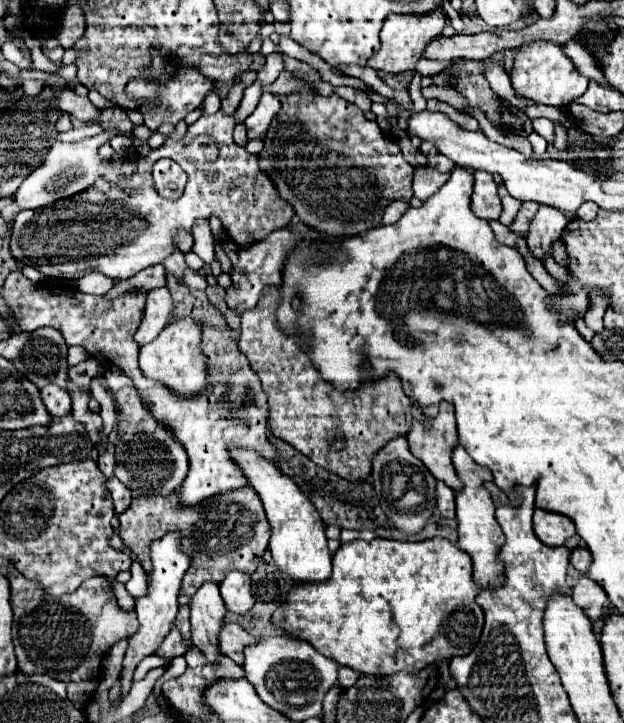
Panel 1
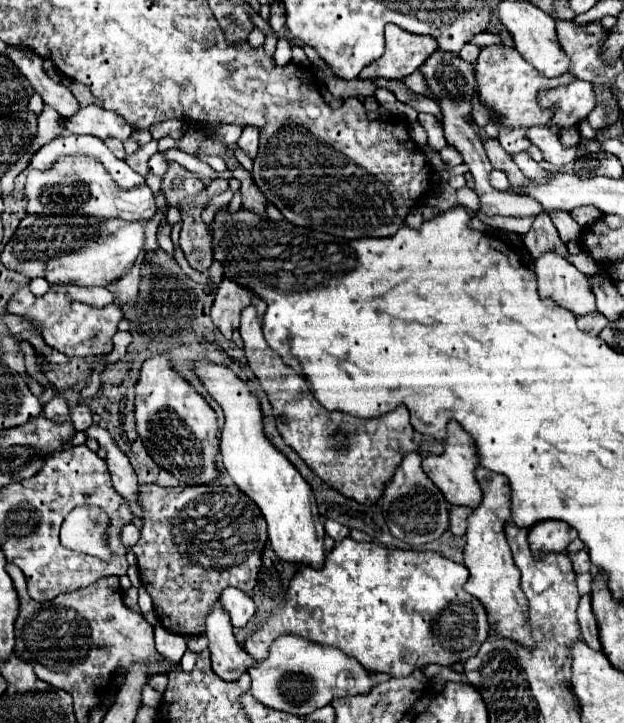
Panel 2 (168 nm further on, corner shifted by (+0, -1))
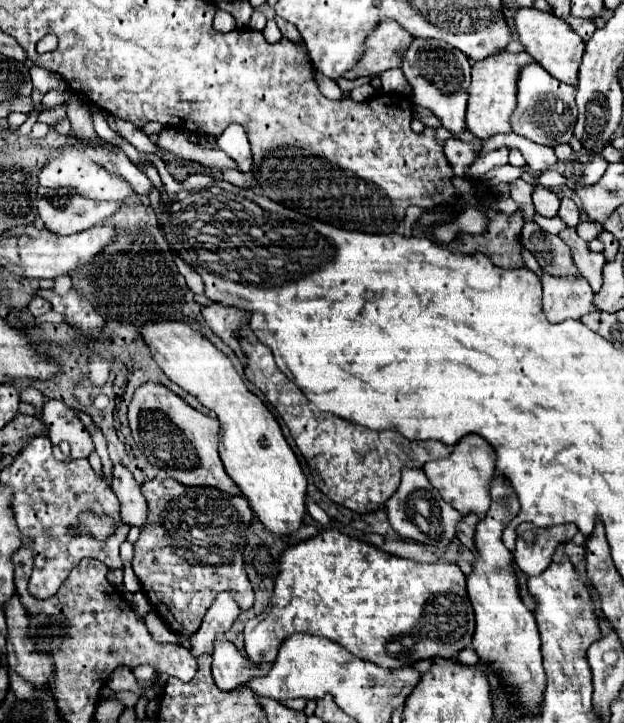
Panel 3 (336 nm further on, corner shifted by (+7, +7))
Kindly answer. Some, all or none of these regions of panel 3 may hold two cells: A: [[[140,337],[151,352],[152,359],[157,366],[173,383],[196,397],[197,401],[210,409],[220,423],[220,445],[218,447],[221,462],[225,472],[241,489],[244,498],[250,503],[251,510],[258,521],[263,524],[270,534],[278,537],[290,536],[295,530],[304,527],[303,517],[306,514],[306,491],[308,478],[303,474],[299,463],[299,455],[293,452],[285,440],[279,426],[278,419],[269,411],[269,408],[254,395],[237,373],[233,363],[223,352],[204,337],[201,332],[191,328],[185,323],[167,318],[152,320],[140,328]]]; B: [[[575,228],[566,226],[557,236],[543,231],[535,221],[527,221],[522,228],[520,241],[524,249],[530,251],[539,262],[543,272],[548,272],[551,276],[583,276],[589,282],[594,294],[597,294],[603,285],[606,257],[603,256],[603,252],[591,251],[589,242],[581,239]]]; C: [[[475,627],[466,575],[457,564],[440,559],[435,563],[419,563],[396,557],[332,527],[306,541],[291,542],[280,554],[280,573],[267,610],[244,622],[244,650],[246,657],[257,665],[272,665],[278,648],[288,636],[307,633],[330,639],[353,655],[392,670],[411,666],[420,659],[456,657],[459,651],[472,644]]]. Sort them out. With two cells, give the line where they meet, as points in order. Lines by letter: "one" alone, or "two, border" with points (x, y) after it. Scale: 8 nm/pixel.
A: one
B: two, border (558, 235), (569, 247), (574, 264), (580, 275)
C: one

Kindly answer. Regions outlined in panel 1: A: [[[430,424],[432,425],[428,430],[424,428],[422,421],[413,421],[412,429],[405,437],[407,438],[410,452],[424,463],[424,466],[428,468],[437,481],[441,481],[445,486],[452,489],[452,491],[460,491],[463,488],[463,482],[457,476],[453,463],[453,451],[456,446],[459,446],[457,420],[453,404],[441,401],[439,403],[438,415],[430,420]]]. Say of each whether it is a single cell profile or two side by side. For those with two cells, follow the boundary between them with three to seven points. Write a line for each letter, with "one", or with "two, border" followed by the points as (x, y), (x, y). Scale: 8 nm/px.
A: one

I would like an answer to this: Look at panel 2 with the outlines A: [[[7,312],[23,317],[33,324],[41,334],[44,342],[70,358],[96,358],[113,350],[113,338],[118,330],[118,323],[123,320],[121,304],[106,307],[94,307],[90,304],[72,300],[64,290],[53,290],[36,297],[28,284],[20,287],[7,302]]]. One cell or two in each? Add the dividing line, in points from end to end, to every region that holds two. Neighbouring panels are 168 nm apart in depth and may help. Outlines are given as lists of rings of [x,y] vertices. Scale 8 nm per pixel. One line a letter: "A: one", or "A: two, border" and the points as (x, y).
A: one

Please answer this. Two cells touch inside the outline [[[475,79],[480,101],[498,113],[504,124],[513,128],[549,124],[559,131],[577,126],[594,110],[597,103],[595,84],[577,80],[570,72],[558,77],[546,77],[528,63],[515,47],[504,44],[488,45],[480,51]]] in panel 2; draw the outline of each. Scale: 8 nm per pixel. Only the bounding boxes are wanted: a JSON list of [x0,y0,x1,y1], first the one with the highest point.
[[475,45,577,128],[541,80,597,131]]

